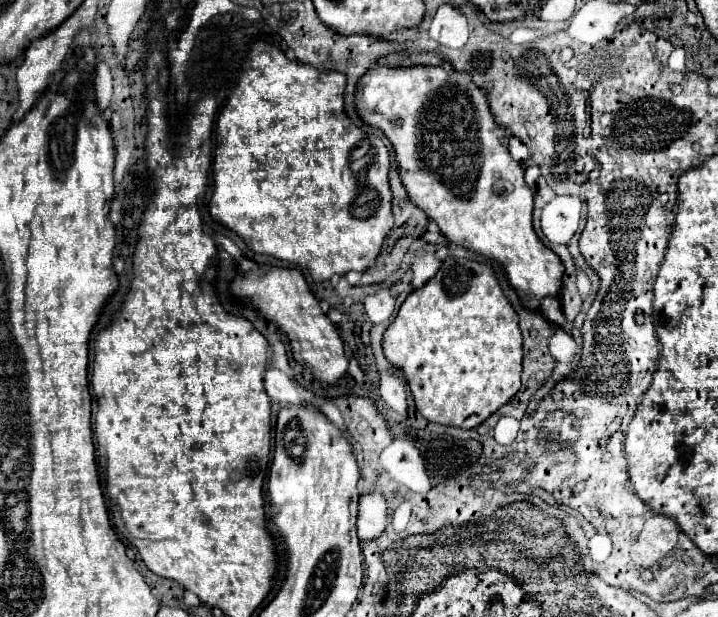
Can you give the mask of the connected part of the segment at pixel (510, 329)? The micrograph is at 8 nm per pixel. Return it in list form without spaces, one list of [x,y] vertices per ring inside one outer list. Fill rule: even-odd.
[[[447,257],[439,273],[405,299],[395,321],[383,335],[383,353],[385,359],[403,373],[415,407],[427,421],[475,429],[521,389],[523,341],[517,321],[517,313],[503,295],[489,265]]]

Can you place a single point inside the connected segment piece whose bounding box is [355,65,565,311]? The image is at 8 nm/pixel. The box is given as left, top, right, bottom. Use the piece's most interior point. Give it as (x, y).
(454, 160)

